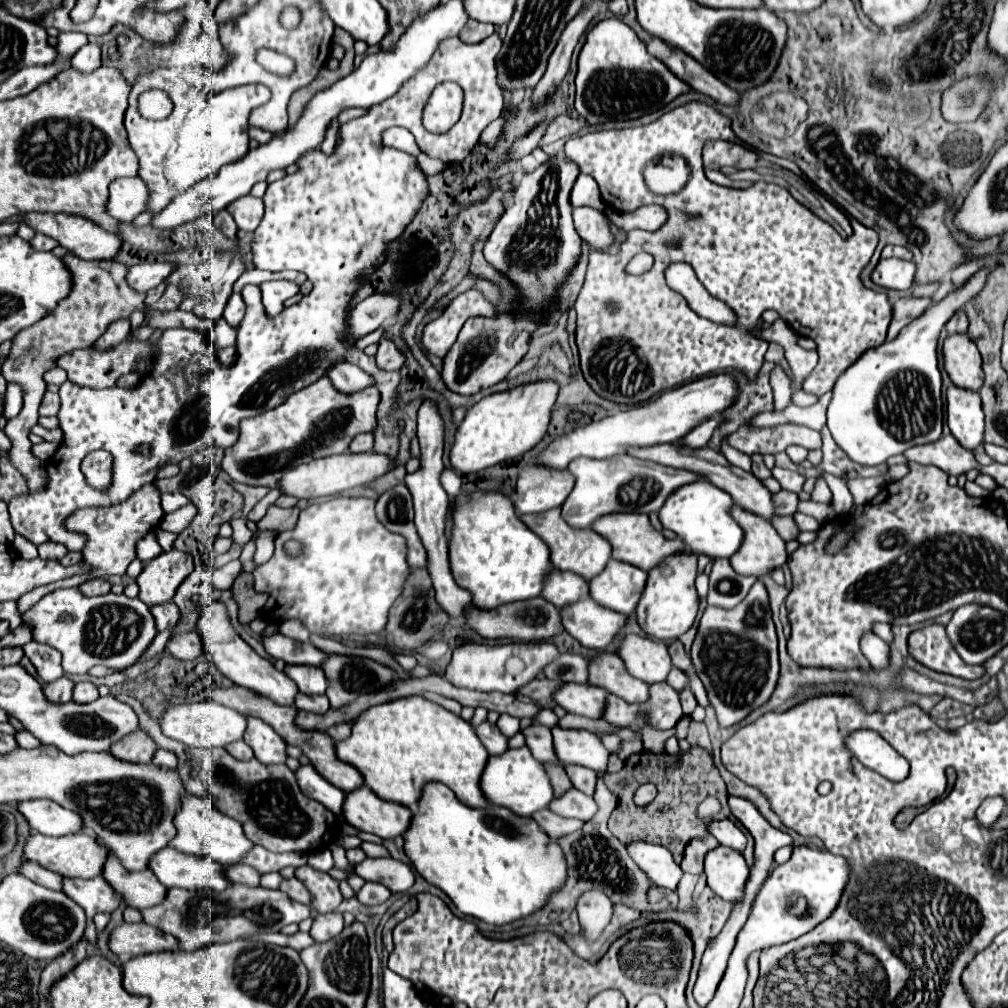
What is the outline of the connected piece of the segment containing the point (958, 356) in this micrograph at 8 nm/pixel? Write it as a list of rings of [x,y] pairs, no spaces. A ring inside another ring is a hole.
[[[952,334],[944,340],[944,370],[950,374],[950,380],[954,386],[978,392],[984,384],[984,372],[982,372],[982,358],[976,348],[976,344],[966,334]]]

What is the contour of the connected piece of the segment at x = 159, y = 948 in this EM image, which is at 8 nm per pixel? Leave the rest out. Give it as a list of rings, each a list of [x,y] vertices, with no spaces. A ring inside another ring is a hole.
[[[128,924],[118,926],[110,936],[110,950],[122,958],[130,960],[152,952],[178,952],[180,942],[172,934],[166,934],[148,924]]]

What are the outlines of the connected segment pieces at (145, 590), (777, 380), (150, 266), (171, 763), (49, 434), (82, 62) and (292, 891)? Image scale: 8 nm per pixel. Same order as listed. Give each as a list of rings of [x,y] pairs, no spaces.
[[[180,550],[162,552],[136,578],[140,586],[138,598],[148,608],[172,602],[178,586],[192,572],[194,572],[194,562],[190,554],[180,552]]]
[[[774,368],[770,374],[770,384],[774,390],[774,396],[780,396],[780,400],[774,400],[774,410],[784,410],[790,404],[792,398],[792,386],[790,386],[790,378],[786,376],[786,372],[782,368]]]
[[[144,262],[144,264],[136,264],[128,268],[126,280],[128,286],[136,292],[148,292],[150,288],[156,288],[160,282],[164,282],[168,278],[168,274],[172,272],[172,264],[168,262]]]
[[[158,748],[158,752],[154,754],[152,762],[154,762],[154,764],[162,764],[162,766],[166,766],[166,768],[176,768],[176,766],[178,766],[178,756],[176,756],[174,752],[170,752],[170,750]]]
[[[40,424],[33,426],[30,432],[42,436],[44,440],[50,440],[50,442],[60,442],[62,440],[62,432],[60,430],[47,430]]]
[[[88,42],[86,46],[82,46],[74,56],[72,56],[72,66],[78,68],[80,72],[92,72],[92,68],[98,68],[100,62],[100,54],[102,48],[96,42]]]
[[[288,878],[288,880],[284,880],[284,882],[280,884],[280,890],[286,892],[286,894],[288,894],[292,900],[296,900],[296,902],[302,902],[302,904],[306,904],[306,906],[312,904],[312,894],[308,892],[308,888],[306,888],[298,878]]]

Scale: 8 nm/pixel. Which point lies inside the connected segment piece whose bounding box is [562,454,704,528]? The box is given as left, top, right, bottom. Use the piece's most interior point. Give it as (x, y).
(622, 483)

